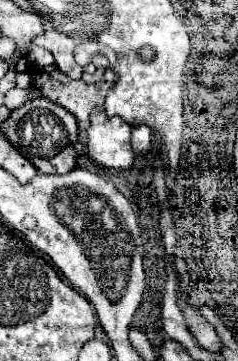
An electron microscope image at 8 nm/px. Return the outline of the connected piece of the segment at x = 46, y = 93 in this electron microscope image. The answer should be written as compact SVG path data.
M31 65L29 75L33 77L33 87L39 89L43 97L55 99L55 103L69 109L77 117L81 131L85 131L85 127L89 125L89 113L93 111L93 107L103 105L109 87L115 83L115 73L111 67L105 71L103 79L93 85L69 79L65 73L59 71L57 65Z

